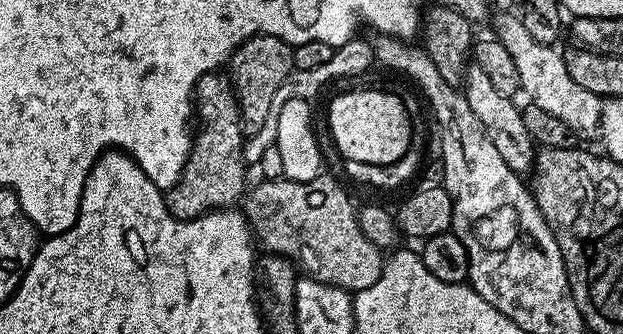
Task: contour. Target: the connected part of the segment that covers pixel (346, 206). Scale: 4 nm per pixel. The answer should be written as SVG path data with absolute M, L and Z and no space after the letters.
M322 175L310 181L261 179L258 182L254 189L252 186L246 192L243 198L243 212L256 244L264 252L288 257L302 274L319 279L319 283L347 289L354 295L371 287L371 283L379 279L383 264L382 250L378 249L375 243L371 243L367 235L363 235L357 222L355 204L353 205L352 199L345 194L344 187L335 178Z

